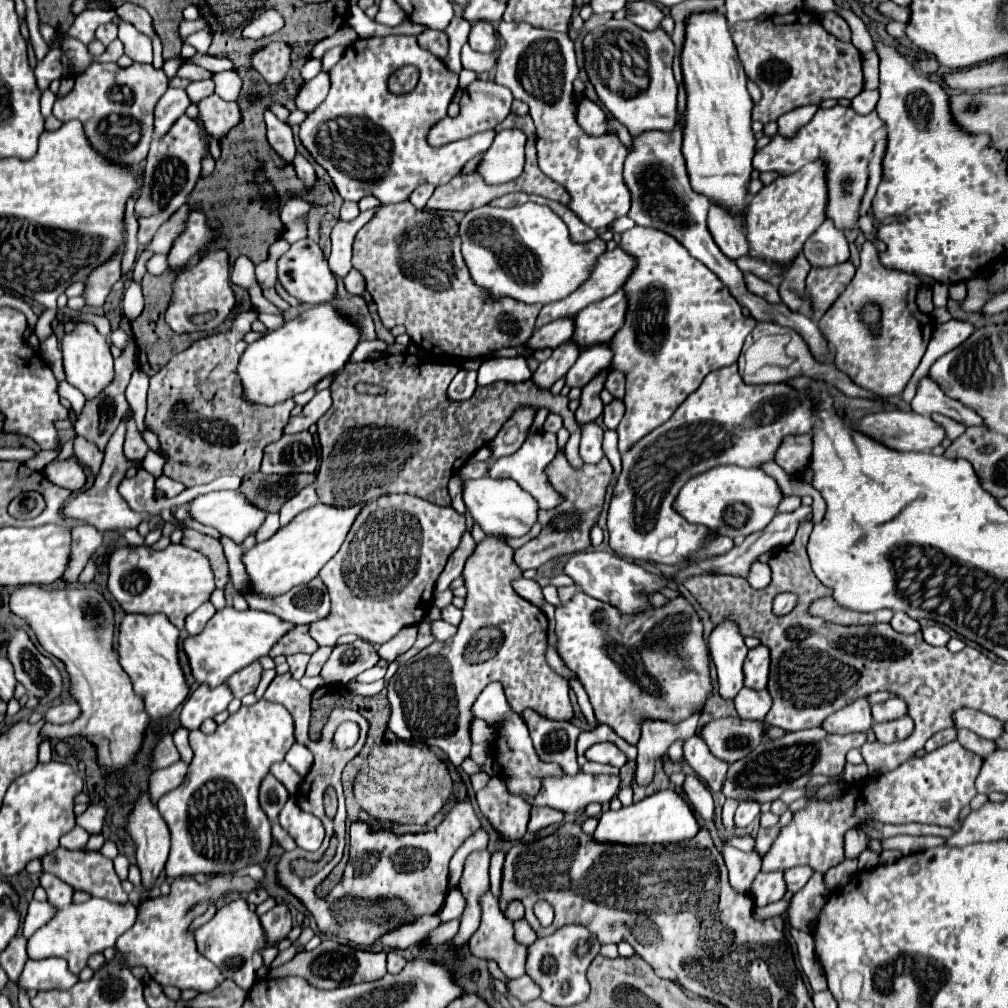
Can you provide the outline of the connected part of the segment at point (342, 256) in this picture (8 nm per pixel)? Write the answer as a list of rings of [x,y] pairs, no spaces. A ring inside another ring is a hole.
[[[373,208],[373,210],[365,210],[361,212],[355,220],[351,222],[343,222],[339,220],[331,232],[331,240],[333,240],[333,250],[331,250],[329,256],[329,270],[335,274],[336,278],[344,278],[352,269],[352,244],[357,230],[373,218],[373,214],[377,212],[379,208]]]

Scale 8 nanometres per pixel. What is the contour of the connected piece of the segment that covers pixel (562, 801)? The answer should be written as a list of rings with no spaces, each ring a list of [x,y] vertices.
[[[579,772],[577,776],[559,776],[557,780],[553,780],[553,776],[549,776],[549,780],[545,780],[545,784],[541,786],[541,792],[537,794],[537,798],[533,796],[533,806],[551,806],[555,810],[561,810],[565,814],[573,814],[581,808],[585,808],[591,802],[599,802],[605,804],[611,798],[615,797],[620,787],[619,776],[601,774],[583,774]]]

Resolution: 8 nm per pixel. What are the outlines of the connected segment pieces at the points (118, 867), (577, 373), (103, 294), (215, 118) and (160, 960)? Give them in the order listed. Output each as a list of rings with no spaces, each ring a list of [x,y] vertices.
[[[119,854],[114,860],[114,869],[119,876],[120,880],[123,881],[128,878],[129,872],[129,860],[122,854]]]
[[[609,342],[605,344],[593,344],[585,348],[579,356],[579,360],[573,364],[573,368],[567,372],[567,386],[579,386],[583,388],[597,376],[597,372],[605,370],[611,366],[613,360],[613,350],[609,350]]]
[[[115,256],[113,260],[105,262],[103,266],[95,268],[91,272],[91,276],[87,278],[87,290],[85,290],[85,300],[87,300],[87,306],[93,306],[93,308],[99,308],[103,306],[111,286],[121,280],[121,256]]]
[[[217,94],[201,100],[199,104],[201,110],[201,122],[205,130],[215,136],[217,140],[223,140],[227,132],[241,122],[241,112],[237,102],[225,102]]]
[[[215,876],[209,884],[197,884],[193,878],[177,878],[171,884],[169,896],[159,896],[155,900],[149,900],[149,904],[141,906],[135,926],[117,940],[117,950],[127,954],[127,962],[131,966],[145,966],[151,978],[157,980],[161,986],[211,992],[225,980],[225,976],[215,964],[211,964],[209,960],[205,960],[205,956],[201,956],[201,952],[197,952],[195,936],[193,932],[189,932],[189,926],[195,918],[205,914],[211,902],[217,902],[217,896],[241,890],[243,890],[241,878],[223,880]]]

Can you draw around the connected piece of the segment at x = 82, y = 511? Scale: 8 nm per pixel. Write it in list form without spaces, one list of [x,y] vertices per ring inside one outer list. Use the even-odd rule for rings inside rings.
[[[120,422],[121,426],[115,430],[115,434],[109,440],[109,446],[105,446],[105,458],[103,458],[103,466],[97,472],[95,484],[93,488],[89,488],[87,492],[81,492],[79,496],[73,496],[67,504],[65,504],[65,516],[77,520],[77,522],[85,522],[95,526],[99,532],[117,532],[123,534],[127,530],[135,530],[141,522],[149,522],[151,515],[149,513],[137,513],[132,511],[128,504],[121,498],[117,488],[119,485],[119,478],[125,474],[127,468],[131,468],[133,464],[127,460],[123,453],[123,444],[125,440],[125,424]]]

